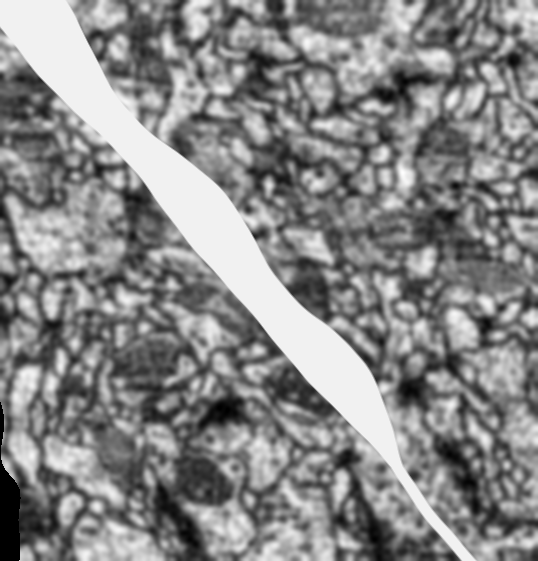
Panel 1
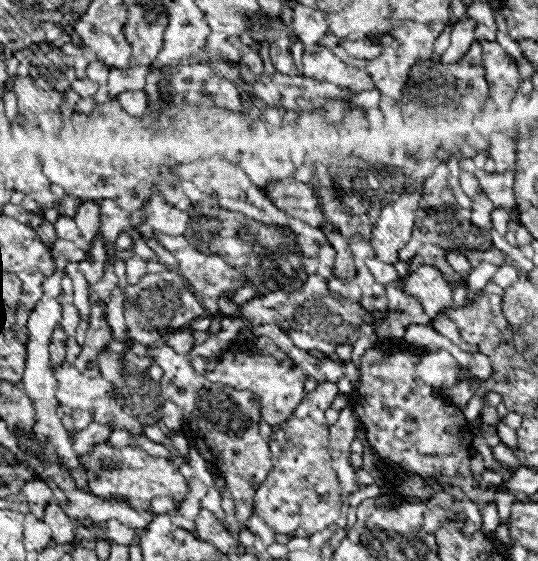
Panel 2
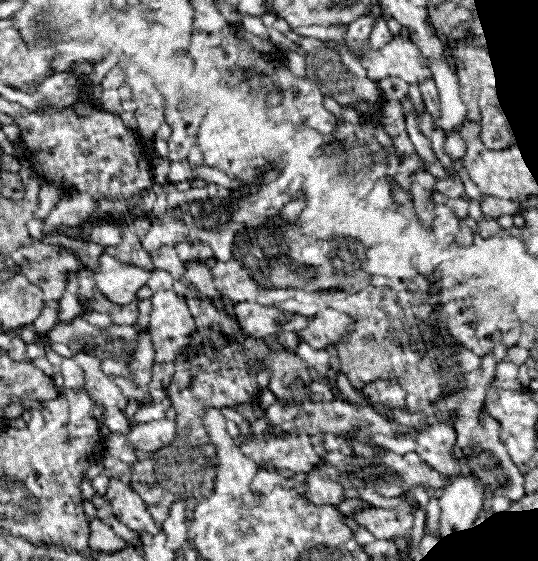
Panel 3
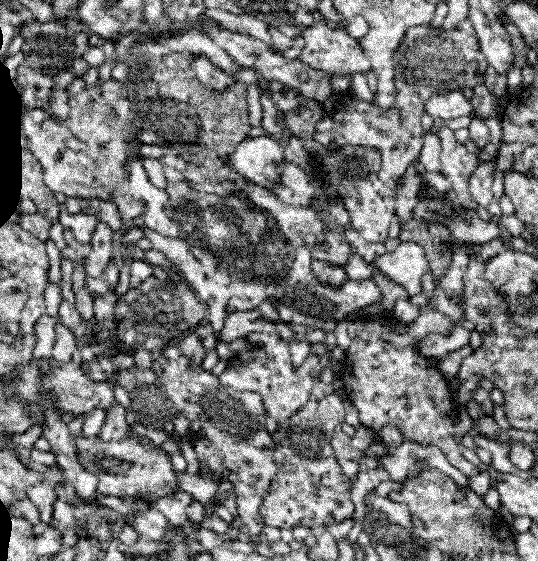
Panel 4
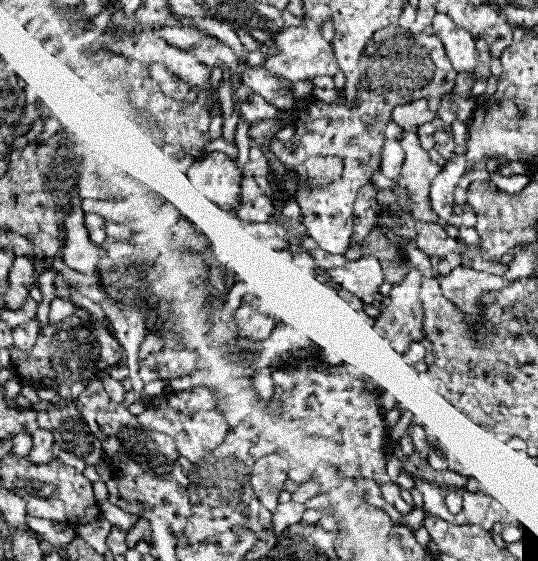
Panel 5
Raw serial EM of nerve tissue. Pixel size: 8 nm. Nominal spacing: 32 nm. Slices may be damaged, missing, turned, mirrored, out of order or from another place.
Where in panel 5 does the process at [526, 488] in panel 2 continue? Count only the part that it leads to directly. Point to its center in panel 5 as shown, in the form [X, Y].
[454, 499]

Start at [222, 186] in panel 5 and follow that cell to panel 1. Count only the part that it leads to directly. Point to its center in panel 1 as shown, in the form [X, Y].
[258, 214]

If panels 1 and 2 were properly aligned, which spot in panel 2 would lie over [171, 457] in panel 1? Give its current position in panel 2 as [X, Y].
[189, 388]

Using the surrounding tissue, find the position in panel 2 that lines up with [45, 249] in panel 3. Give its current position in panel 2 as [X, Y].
[483, 343]

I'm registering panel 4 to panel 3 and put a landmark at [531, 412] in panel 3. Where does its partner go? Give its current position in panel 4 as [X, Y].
[83, 9]

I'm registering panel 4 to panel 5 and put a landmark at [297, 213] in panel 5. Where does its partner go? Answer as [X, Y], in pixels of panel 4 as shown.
[340, 199]

